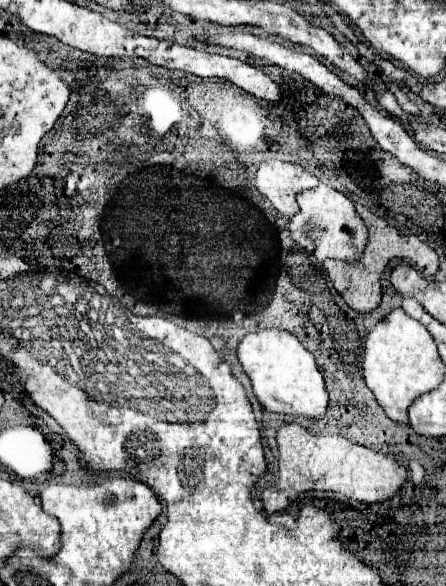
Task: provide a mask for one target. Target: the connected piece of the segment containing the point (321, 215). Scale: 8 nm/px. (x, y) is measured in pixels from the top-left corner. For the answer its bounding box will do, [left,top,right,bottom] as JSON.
[288,183,368,263]

